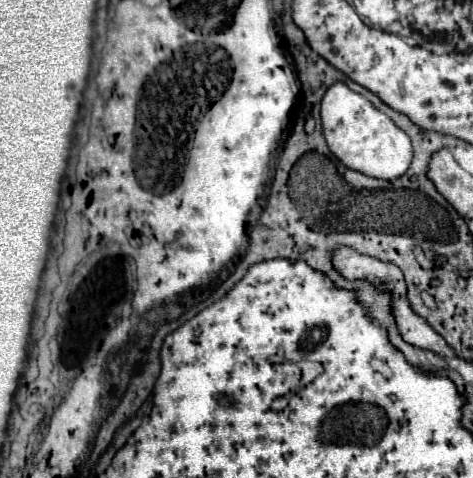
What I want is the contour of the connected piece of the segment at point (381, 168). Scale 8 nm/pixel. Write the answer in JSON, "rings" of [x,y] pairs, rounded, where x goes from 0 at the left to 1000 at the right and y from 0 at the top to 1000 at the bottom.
{"rings":[[[729,174],[691,186],[679,211],[679,266],[700,320],[738,354],[797,374],[839,374],[869,341],[865,287],[805,232],[797,232],[767,199],[742,190]]]}

